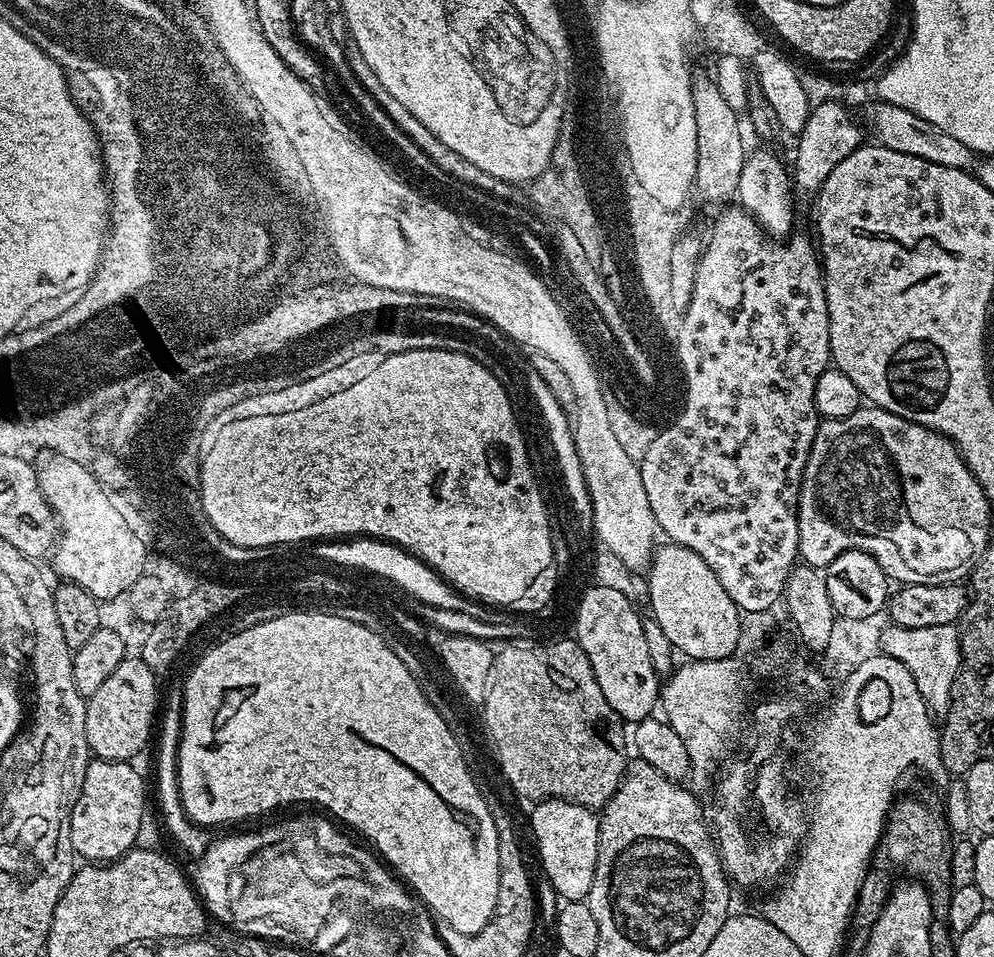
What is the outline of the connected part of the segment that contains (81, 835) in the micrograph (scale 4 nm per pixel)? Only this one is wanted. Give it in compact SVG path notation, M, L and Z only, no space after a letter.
M89 759L86 766L86 778L72 808L70 818L70 842L77 857L85 856L88 862L113 862L137 847L139 826L146 812L144 806L145 777L127 760Z

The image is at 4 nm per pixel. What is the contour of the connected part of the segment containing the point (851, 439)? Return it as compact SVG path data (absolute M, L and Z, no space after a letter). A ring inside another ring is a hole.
M861 406L858 410L854 410L854 414L846 418L824 420L816 430L816 437L814 438L812 449L808 454L808 461L804 467L804 475L800 477L798 485L798 503L795 505L795 509L798 526L798 546L800 547L799 559L811 568L824 570L836 556L842 555L843 552L850 550L864 551L866 554L872 555L881 564L881 568L889 581L895 582L895 580L900 580L896 582L899 582L901 585L948 584L961 581L962 579L960 578L962 577L965 579L973 563L973 560L968 557L966 536L958 534L960 530L954 530L954 528L940 528L940 526L950 526L950 520L946 516L954 516L950 512L940 512L940 510L948 508L948 500L940 502L940 440L942 437L944 436L941 432L936 432L932 428L927 428L921 424L915 424L898 414L890 414L886 410L875 406ZM884 440L892 440L892 444L886 446ZM888 448L892 448L892 456L896 456L896 464L900 464L900 472L904 472L904 476L898 478L898 480L896 480L894 464L890 462L890 458L886 458L886 452L890 452ZM908 532L917 532L920 535L920 540L924 543L924 552L920 548L907 548L900 541L907 538Z

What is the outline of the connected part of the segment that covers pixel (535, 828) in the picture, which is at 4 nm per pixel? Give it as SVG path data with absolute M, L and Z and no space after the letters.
M542 800L532 812L532 832L540 851L540 864L561 901L583 901L594 882L598 862L600 817L593 809L569 800Z

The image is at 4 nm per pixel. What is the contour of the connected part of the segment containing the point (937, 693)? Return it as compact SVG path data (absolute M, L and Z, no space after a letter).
M889 623L883 625L878 634L877 650L879 655L902 662L907 675L910 674L914 680L914 690L921 694L927 704L927 710L933 718L936 718L939 712L946 715L949 687L960 669L960 649L959 629L951 624L930 627L902 627Z

